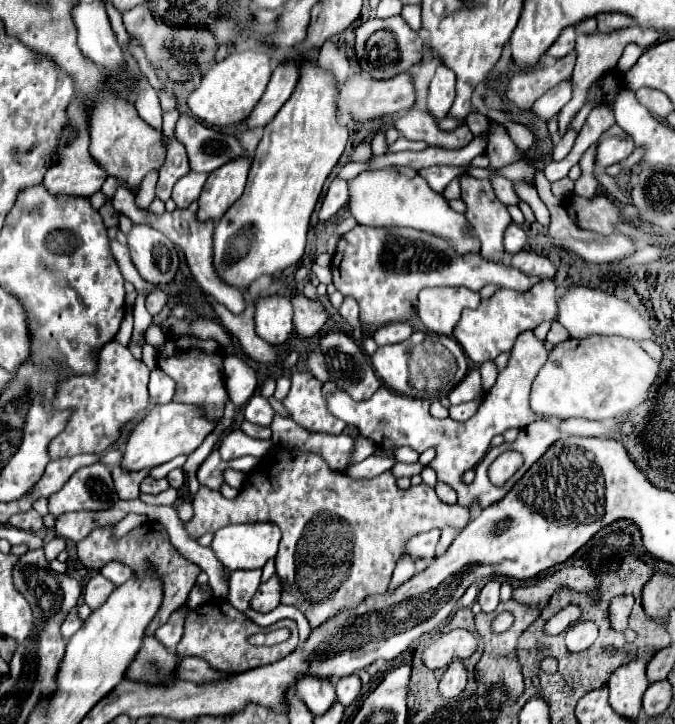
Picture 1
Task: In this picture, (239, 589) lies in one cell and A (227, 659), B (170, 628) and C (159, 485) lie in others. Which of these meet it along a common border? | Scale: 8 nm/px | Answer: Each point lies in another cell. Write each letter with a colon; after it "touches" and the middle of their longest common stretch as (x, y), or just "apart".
A: touches (233, 606)
B: apart
C: apart

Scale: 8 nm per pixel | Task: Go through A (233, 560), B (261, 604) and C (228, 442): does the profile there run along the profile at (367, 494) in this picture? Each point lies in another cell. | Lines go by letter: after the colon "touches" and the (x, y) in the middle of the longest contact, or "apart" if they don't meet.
A: touches (256, 521)
B: touches (282, 586)
C: touches (268, 451)

